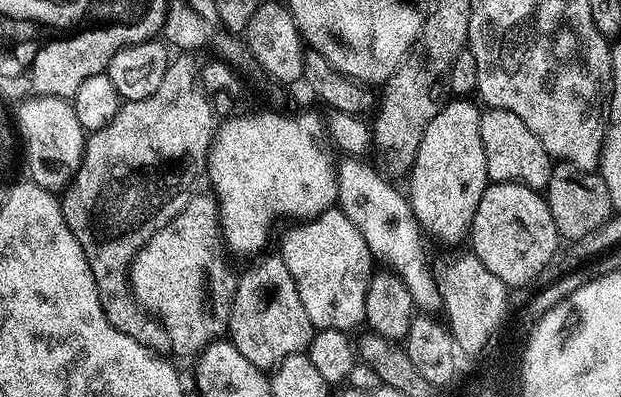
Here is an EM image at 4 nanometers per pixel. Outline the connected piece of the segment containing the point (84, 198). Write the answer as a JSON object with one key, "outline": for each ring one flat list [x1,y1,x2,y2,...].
{"outline":[[189,56,177,57,170,61,163,84,159,84,151,96,125,102,107,128,99,128,86,137,81,167,59,198,63,220,67,220,67,228,71,228,75,240,79,240,83,248,83,256,87,256,87,264,91,264,91,276,95,276,99,304,103,304,103,312,107,312,107,320,111,320,123,336,131,336,131,340,136,340,150,353,160,356,173,354,173,341,157,319,134,300,129,288,129,266,133,263,133,257,144,248,145,241,155,236,155,232,168,224,193,197,193,185,206,169,209,145,215,133,210,95,198,85,198,63,193,63]]}

